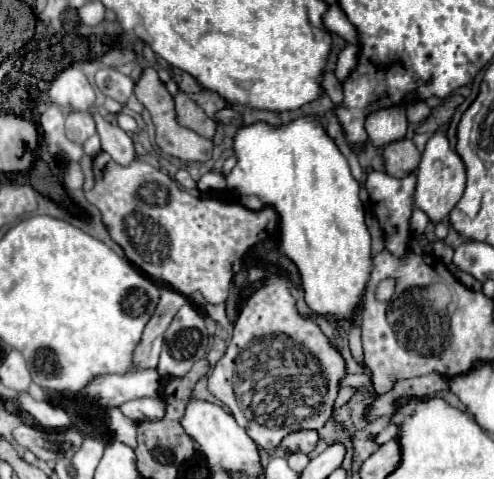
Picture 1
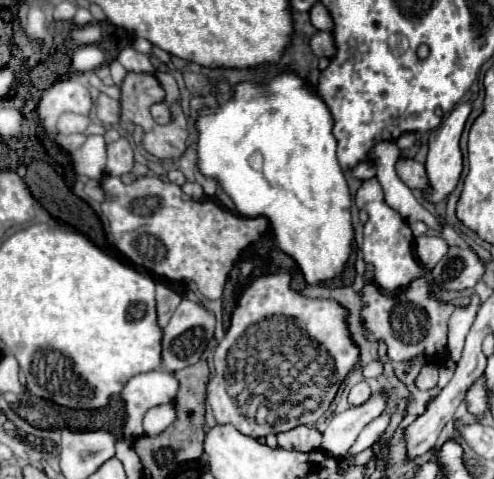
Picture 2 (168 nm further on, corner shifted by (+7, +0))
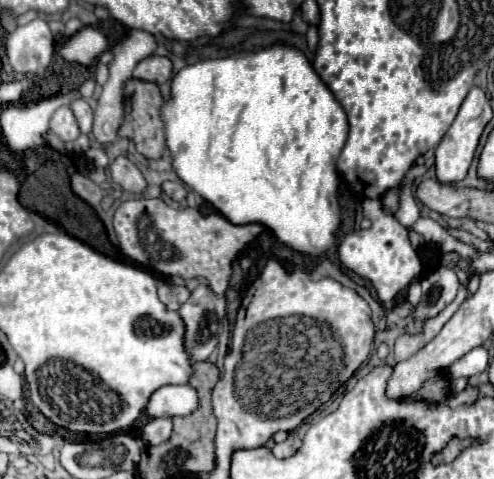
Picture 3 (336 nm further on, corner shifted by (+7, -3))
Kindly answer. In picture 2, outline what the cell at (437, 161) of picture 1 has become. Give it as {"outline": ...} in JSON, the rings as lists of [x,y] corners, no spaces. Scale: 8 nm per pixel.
{"outline":[[[459,103],[445,117],[445,121],[429,133],[429,153],[427,153],[427,161],[425,161],[429,187],[423,191],[423,199],[429,201],[429,203],[443,201],[445,197],[449,197],[453,193],[453,189],[459,183],[459,177],[461,177],[461,171],[463,171],[463,159],[461,159],[461,151],[459,151],[459,137],[461,137],[461,131],[463,131],[463,125],[465,125],[469,113],[471,113],[471,105],[469,103]]]}

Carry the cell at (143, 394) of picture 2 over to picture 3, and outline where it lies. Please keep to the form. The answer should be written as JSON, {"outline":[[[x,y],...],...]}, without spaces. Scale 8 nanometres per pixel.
{"outline":[[[163,386],[151,396],[147,414],[153,418],[189,416],[197,410],[197,404],[199,398],[193,386]]]}

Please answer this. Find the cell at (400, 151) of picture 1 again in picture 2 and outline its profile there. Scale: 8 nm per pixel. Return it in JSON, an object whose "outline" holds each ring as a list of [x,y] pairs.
{"outline":[[[401,157],[397,161],[397,175],[409,189],[419,189],[419,191],[427,189],[425,165],[411,159],[411,157]]]}

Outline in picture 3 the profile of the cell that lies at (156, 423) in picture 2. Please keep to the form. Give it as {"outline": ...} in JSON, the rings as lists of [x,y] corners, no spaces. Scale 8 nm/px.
{"outline":[[[153,418],[143,428],[143,434],[141,434],[141,438],[153,446],[163,444],[165,440],[169,440],[169,436],[171,436],[171,420],[169,418]]]}

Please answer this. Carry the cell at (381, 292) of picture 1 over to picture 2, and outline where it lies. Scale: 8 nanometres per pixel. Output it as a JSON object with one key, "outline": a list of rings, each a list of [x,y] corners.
{"outline":[[[365,179],[355,195],[355,203],[359,209],[365,209],[369,215],[369,221],[365,223],[365,235],[363,235],[363,259],[365,263],[371,263],[375,267],[375,283],[385,291],[395,291],[399,287],[405,287],[415,277],[423,275],[423,267],[413,257],[413,235],[409,225],[401,219],[401,215],[391,209],[385,203],[385,193],[377,181]]]}

